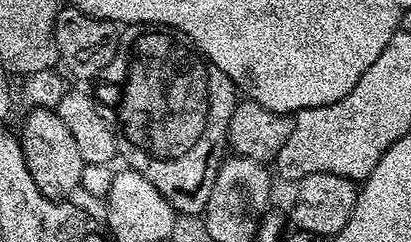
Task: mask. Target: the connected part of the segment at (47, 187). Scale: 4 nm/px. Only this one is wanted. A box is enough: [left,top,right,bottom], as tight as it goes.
[21,107,83,199]

